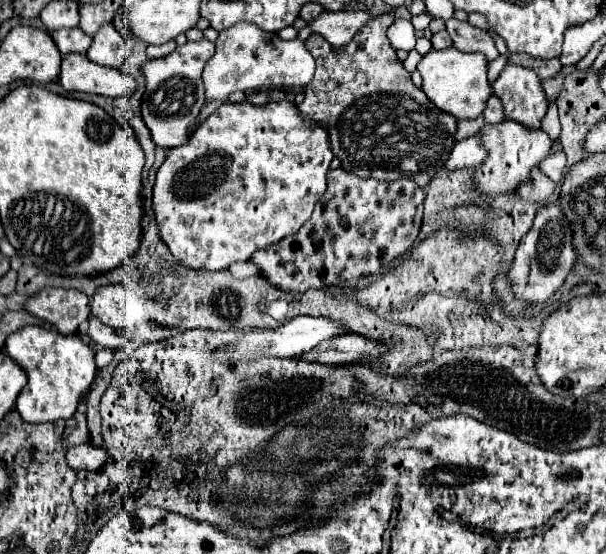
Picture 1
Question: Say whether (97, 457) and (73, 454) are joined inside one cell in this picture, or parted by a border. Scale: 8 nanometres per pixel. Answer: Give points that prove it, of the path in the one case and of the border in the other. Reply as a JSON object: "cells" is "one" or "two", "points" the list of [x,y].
{"cells":"one","points":[[85,456]]}

